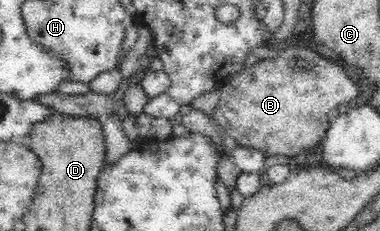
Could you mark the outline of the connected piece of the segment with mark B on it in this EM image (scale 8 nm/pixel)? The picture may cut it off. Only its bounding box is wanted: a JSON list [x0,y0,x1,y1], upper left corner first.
[211,47,362,158]

